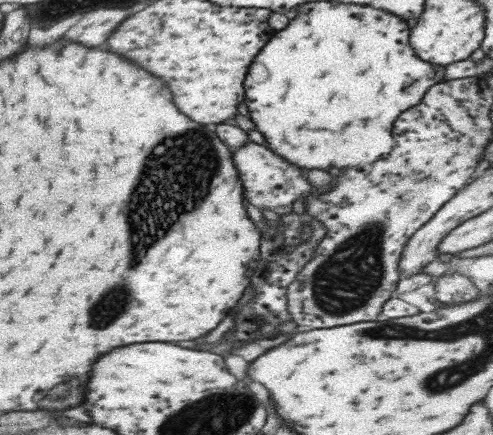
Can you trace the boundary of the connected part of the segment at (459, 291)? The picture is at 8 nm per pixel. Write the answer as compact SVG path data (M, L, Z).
M443 274L435 282L435 298L445 306L455 306L457 302L469 302L475 298L477 286L461 274Z

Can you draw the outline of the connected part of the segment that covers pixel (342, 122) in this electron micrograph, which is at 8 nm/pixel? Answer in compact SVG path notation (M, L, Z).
M309 2L307 6L299 6L297 16L289 20L289 24L275 32L269 42L263 46L263 50L259 50L259 54L255 56L255 62L251 62L247 74L245 74L245 82L243 82L243 92L245 92L245 106L249 112L249 120L253 122L255 130L261 132L261 136L267 142L267 148L277 154L279 158L287 160L289 164L293 164L295 168L301 170L327 170L327 168L349 168L349 166L357 166L361 162L375 162L381 154L385 154L389 150L391 142L391 128L393 128L393 120L405 112L411 110L411 106L419 104L423 94L427 94L427 88L443 82L443 66L433 66L427 62L421 62L419 58L415 58L413 50L407 44L407 24L391 14L385 14L383 10L371 10L369 6L343 6L337 2Z

